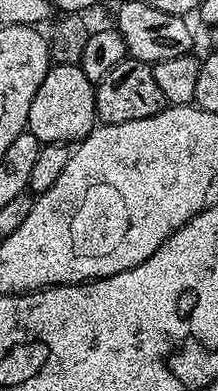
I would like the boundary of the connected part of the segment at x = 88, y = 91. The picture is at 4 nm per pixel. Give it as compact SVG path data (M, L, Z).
M56 63L45 73L33 105L29 105L27 130L37 137L40 144L66 143L78 144L88 133L95 130L97 116L95 113L95 83L85 77L82 67L73 64Z

